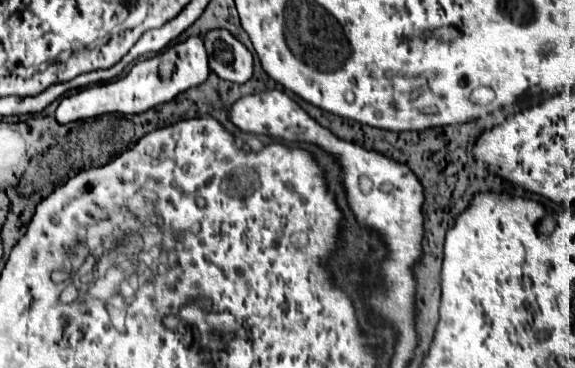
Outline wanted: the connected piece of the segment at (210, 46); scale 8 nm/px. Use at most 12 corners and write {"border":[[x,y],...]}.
{"border":[[229,31],[203,35],[209,67],[221,79],[245,83],[251,51]]}

